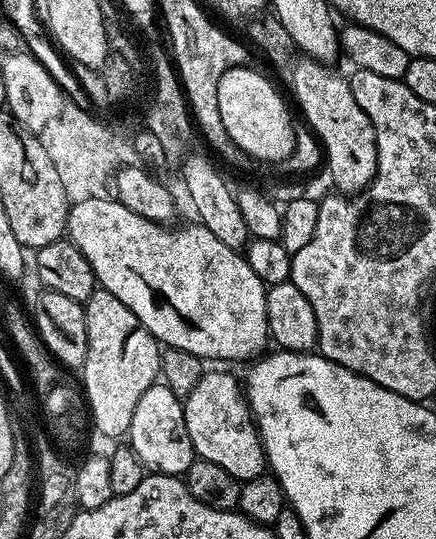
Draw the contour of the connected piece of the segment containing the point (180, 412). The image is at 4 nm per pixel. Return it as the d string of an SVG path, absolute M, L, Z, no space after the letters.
M163 382L152 384L139 398L131 426L127 433L128 447L132 448L146 469L166 476L181 476L192 466L195 453L193 442L185 425L185 405L182 397L177 396Z

